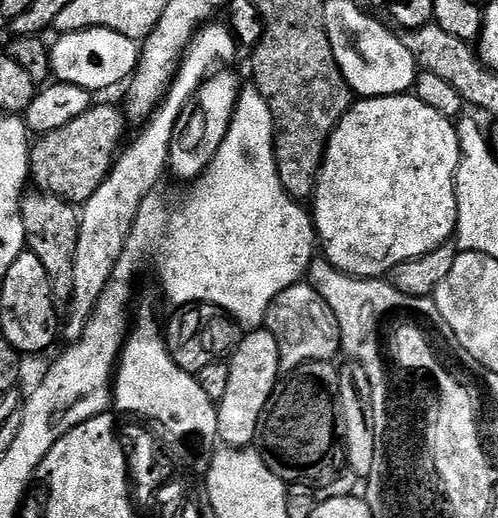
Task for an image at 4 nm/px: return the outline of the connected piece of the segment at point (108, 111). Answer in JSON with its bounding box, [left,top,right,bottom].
[30,103,125,206]

